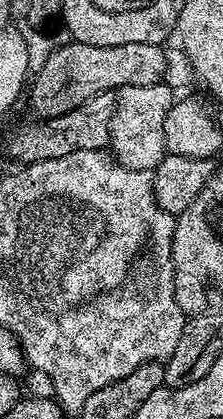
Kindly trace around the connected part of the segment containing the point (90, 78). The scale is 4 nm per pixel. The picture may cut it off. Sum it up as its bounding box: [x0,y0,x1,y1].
[29,41,165,118]

